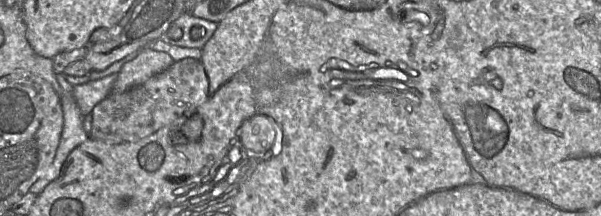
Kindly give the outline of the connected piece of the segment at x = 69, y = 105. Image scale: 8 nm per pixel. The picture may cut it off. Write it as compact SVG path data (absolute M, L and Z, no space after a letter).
M57 74L56 80L62 88L61 105L64 125L52 165L29 189L29 192L35 195L39 195L50 182L59 176L70 152L90 137L84 130L84 116L81 114L72 93L74 86L67 81L64 74Z

